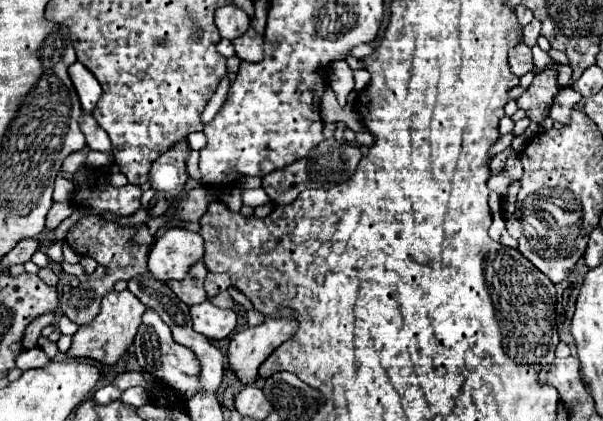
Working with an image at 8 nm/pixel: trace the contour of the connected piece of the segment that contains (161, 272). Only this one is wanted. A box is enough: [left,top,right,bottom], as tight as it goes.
[149,229,203,281]

